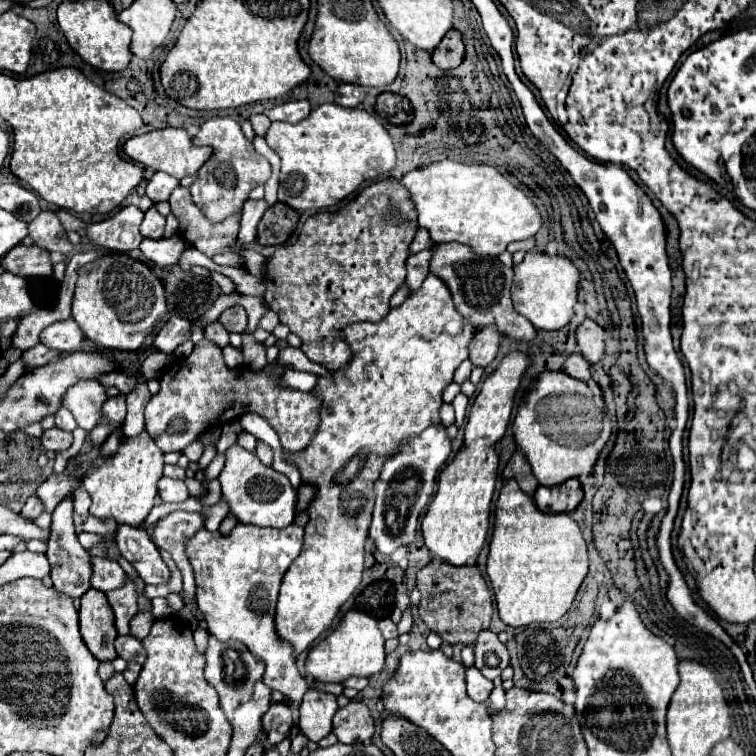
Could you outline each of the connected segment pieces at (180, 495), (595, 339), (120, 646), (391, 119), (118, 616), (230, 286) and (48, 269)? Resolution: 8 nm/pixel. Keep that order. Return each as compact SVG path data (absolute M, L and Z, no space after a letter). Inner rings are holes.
M163 476L159 480L159 496L163 502L183 502L189 498L189 490L187 490L185 482Z
M585 318L585 322L577 328L577 346L583 358L591 364L597 364L605 354L605 332L599 324Z
M119 636L115 640L115 648L119 652L121 658L125 658L127 662L139 662L143 664L147 658L147 652L141 644L141 640L137 640L135 636Z
M383 92L377 96L377 104L375 110L381 118L385 118L389 124L407 124L413 120L413 108L411 102L399 94L391 94L391 92Z
M133 580L125 582L121 590L113 590L113 594L105 594L113 612L115 612L115 626L119 634L129 634L129 622L137 614L137 590Z
M211 271L210 274L211 278L214 279L217 282L217 284L219 284L222 294L228 295L235 291L235 284L232 282L230 278L215 271Z
M17 246L3 260L1 266L7 272L23 276L53 276L53 262L49 250L39 246Z

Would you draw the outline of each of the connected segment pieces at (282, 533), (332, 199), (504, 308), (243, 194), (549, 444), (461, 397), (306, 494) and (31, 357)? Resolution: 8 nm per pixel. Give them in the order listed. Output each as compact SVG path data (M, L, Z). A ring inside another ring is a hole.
M237 524L229 534L201 528L185 542L185 552L195 572L197 604L203 612L209 634L221 642L245 642L247 648L267 664L265 684L269 684L273 690L279 690L287 698L289 706L295 708L301 706L301 698L309 690L309 684L297 670L293 648L289 648L287 642L277 640L275 604L281 578L301 552L303 534L303 528L297 524L281 530Z
M321 104L297 124L273 122L265 140L281 158L279 200L299 212L329 208L395 166L395 146L389 132L361 108Z
M447 242L447 244L437 244L433 262L431 262L431 272L437 274L451 290L453 302L457 310L475 326L481 328L485 324L497 324L501 334L517 340L531 340L537 332L531 326L531 322L515 312L509 296L511 280L513 280L513 270L507 268L501 260L493 256L479 256L477 252L471 250L467 244L457 244L457 242Z
M211 118L201 124L197 136L193 138L197 146L211 146L213 156L201 170L197 172L197 180L189 186L193 204L209 218L209 222L217 224L227 220L229 216L243 210L243 204L249 198L249 192L255 186L261 186L271 176L269 162L255 152L251 140L245 138L241 126L233 118Z
M543 372L525 402L519 406L513 434L533 468L533 476L543 484L533 496L535 504L541 512L561 514L575 510L583 500L579 480L569 478L593 472L603 446L611 438L611 422L605 414L603 396L595 394L585 382L569 378L565 372ZM561 430L573 430L573 438L561 436Z
M459 393L455 396L455 400L453 400L451 404L453 404L453 408L455 408L455 424L460 429L465 422L469 398L463 393Z
M302 482L298 489L297 514L305 510L315 495L313 485Z
M37 344L33 350L23 352L21 358L27 362L27 370L31 370L31 368L37 368L37 366L45 366L53 358L59 358L59 356L61 356L61 352L57 352L55 348L49 348L45 344Z

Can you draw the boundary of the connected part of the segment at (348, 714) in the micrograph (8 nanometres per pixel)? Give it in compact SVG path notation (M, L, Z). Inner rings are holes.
M351 700L345 708L339 708L333 718L333 732L339 742L355 744L373 736L375 726L369 708L363 702Z

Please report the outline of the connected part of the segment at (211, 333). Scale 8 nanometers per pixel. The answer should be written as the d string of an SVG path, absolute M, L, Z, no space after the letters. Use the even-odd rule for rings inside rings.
M219 320L205 326L205 338L209 338L211 342L217 342L217 346L221 346L221 348L229 344L229 332L221 326Z

